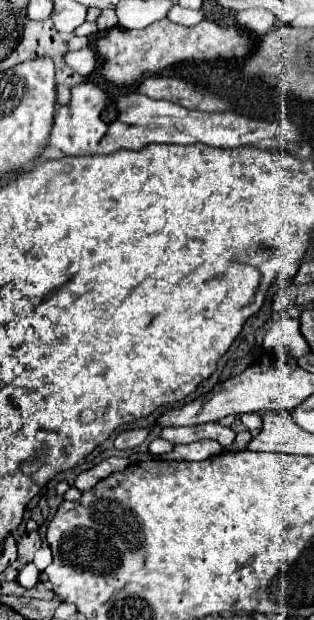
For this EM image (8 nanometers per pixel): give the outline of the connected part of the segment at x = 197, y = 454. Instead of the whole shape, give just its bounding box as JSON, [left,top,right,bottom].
[163,440,221,460]

